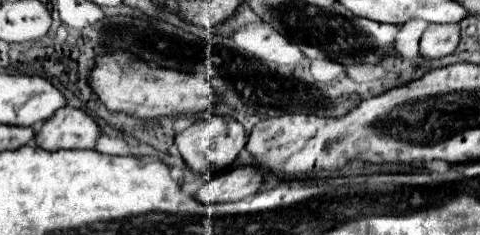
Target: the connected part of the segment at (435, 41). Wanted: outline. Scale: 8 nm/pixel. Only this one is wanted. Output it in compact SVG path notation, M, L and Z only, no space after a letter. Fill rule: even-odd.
M431 23L423 37L421 37L421 49L419 53L423 57L445 57L455 51L459 43L459 25L457 23Z

